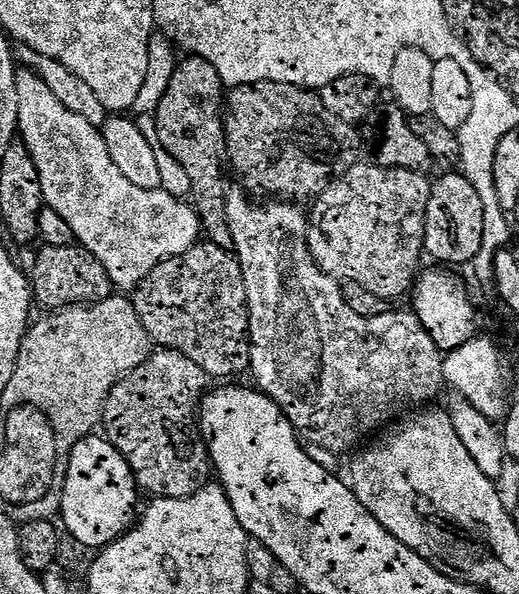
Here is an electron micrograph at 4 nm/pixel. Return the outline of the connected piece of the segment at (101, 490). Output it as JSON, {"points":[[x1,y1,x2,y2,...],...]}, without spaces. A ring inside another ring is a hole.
{"points":[[100,434,87,436,77,445,72,455,73,475,79,478,82,490,81,516,104,542,119,540,137,522,136,507,140,504,140,492,136,489,136,476,132,464]]}

